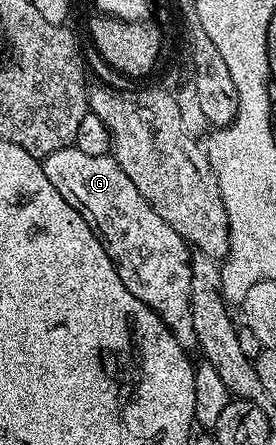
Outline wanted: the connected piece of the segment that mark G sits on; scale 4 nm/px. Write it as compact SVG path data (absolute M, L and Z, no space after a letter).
M75 145L50 152L42 159L46 180L54 184L58 196L86 220L90 232L102 244L106 256L114 264L122 284L149 306L170 328L170 332L185 348L197 345L194 320L190 312L190 276L193 251L182 235L174 232L154 208L134 188L130 176L122 172L115 158L108 154L86 156Z

